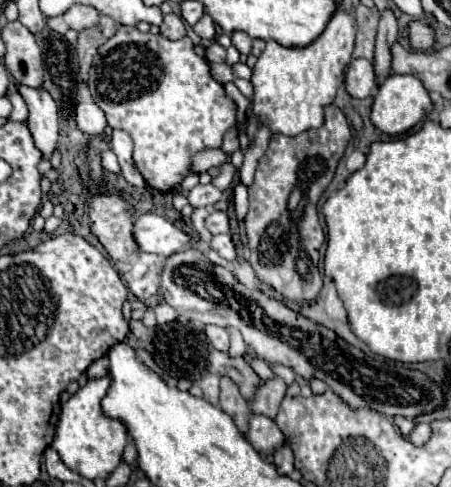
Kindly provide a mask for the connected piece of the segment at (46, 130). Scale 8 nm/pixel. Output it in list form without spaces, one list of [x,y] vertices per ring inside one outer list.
[[[18,85],[18,93],[22,95],[22,99],[26,101],[28,111],[30,111],[28,129],[32,133],[32,137],[34,137],[34,143],[42,151],[44,159],[50,159],[50,155],[52,155],[52,151],[56,149],[56,143],[58,143],[58,105],[44,87],[34,89],[34,87],[26,87],[26,85]]]

